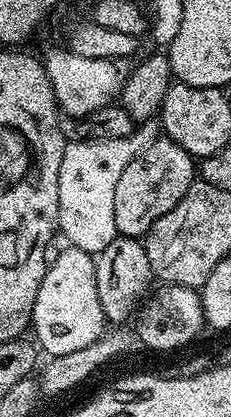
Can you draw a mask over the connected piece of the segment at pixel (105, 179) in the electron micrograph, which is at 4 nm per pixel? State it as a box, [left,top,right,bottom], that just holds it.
[58,122,160,254]

